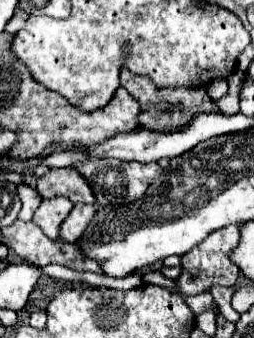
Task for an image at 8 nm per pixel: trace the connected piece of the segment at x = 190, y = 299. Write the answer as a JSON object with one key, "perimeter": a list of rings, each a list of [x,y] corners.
{"perimeter":[[[202,292],[202,294],[196,294],[196,296],[186,296],[184,300],[190,304],[194,314],[198,314],[200,310],[206,310],[206,308],[210,308],[214,304],[210,292]]]}

